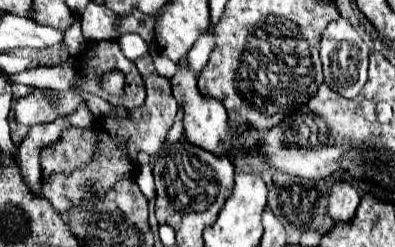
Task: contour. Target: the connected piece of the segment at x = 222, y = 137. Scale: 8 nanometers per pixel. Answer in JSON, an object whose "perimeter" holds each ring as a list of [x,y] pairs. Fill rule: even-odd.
{"perimeter":[[[180,62],[180,68],[172,78],[172,88],[174,88],[176,100],[178,102],[182,100],[182,104],[184,104],[184,112],[186,112],[184,114],[184,134],[192,144],[202,146],[202,148],[206,148],[208,152],[214,152],[214,154],[224,154],[224,152],[230,152],[230,150],[242,150],[242,146],[246,150],[250,150],[250,152],[256,150],[258,138],[256,138],[256,134],[252,130],[246,130],[246,128],[242,128],[238,132],[230,130],[230,126],[226,122],[228,116],[226,116],[226,110],[224,110],[222,102],[200,96],[198,86],[196,86],[196,76],[194,76],[194,72],[190,72],[186,62]],[[240,136],[244,138],[244,142],[238,140]]]}

